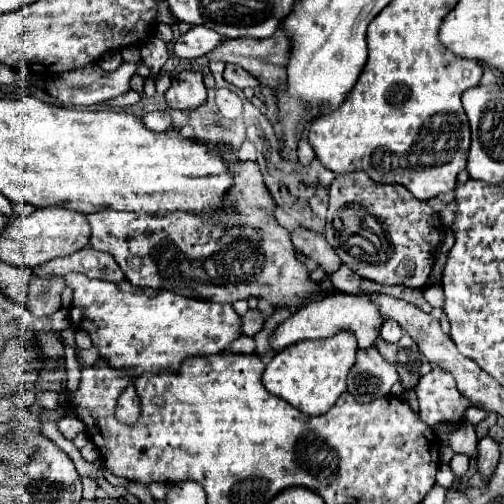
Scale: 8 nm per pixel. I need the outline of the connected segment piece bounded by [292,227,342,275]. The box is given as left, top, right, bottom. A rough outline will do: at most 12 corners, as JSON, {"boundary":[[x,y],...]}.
{"boundary":[[304,227],[292,243],[328,275],[342,267],[326,237]]}

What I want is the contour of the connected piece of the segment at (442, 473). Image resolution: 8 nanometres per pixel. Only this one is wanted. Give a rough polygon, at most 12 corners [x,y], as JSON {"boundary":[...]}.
{"boundary":[[447,464],[439,465],[436,483],[447,489],[454,474]]}

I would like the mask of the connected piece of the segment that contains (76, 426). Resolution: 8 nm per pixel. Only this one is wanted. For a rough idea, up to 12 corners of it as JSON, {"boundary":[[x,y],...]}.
{"boundary":[[62,417],[56,421],[64,439],[74,439],[82,431],[76,417]]}

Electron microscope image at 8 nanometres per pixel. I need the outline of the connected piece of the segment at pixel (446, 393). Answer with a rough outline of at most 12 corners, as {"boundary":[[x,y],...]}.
{"boundary":[[442,367],[426,373],[415,392],[420,419],[464,423],[472,405]]}

